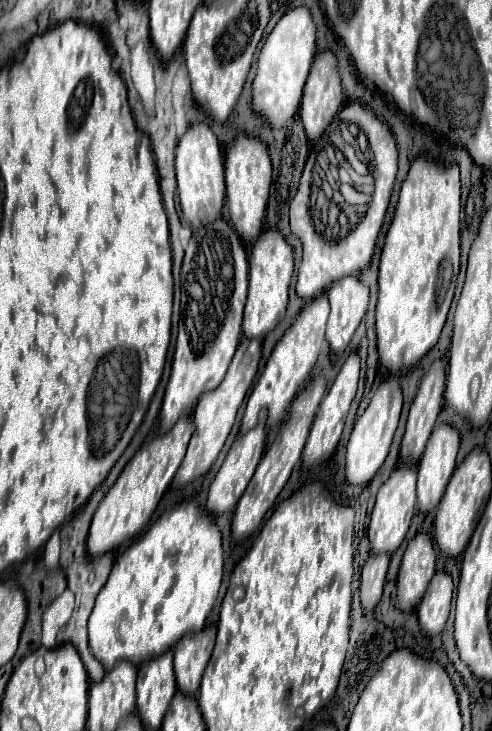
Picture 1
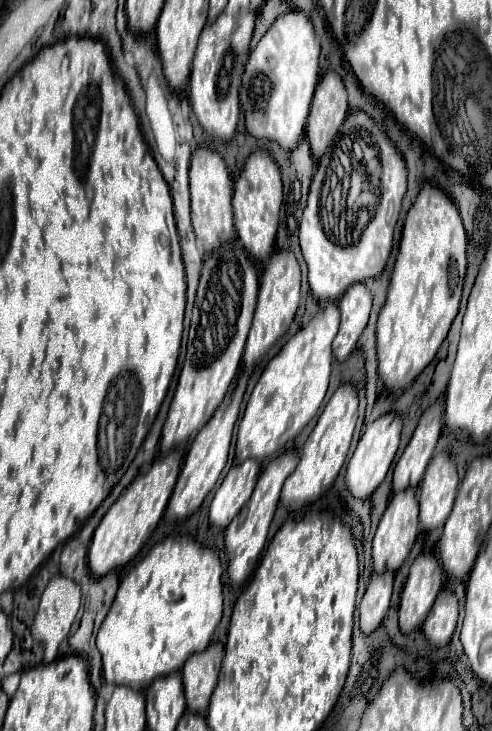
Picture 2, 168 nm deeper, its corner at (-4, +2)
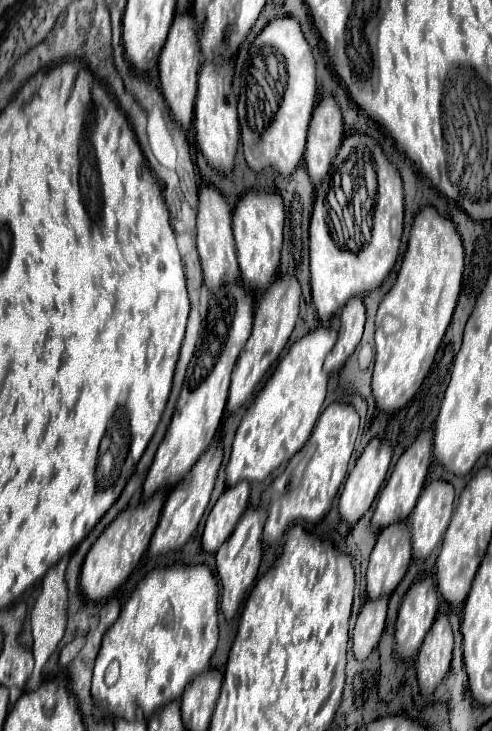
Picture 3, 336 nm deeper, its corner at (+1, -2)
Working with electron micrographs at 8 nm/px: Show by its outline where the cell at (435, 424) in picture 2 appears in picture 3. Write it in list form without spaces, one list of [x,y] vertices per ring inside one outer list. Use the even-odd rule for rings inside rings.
[[[427,429],[427,431],[421,431],[417,435],[417,439],[413,441],[413,445],[399,457],[387,485],[383,487],[379,499],[377,499],[377,507],[375,507],[375,513],[373,513],[373,519],[371,519],[371,527],[373,531],[381,531],[383,527],[391,525],[391,523],[397,523],[397,521],[403,521],[409,517],[409,513],[413,511],[415,503],[417,503],[417,497],[425,485],[425,479],[427,479],[427,471],[429,471],[429,465],[431,465],[431,457],[433,457],[433,447],[431,447],[431,439],[433,439],[433,431]]]

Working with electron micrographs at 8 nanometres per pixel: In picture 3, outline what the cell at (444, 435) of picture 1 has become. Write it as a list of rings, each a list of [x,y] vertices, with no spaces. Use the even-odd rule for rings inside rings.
[[[431,481],[415,511],[409,515],[409,529],[413,537],[413,555],[425,559],[443,539],[453,513],[453,485],[447,481]]]

